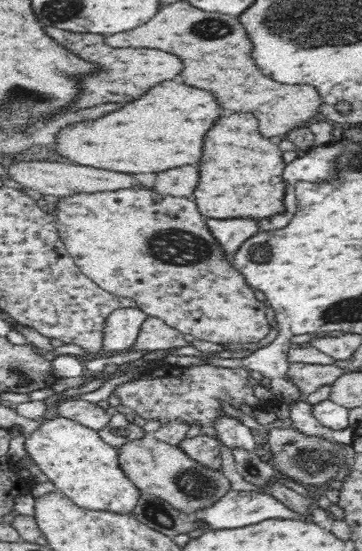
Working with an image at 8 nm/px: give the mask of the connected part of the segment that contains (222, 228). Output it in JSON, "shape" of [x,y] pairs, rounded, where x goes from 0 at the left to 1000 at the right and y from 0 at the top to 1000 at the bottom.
{"shape":[[[572,394],[566,399],[580,428],[588,430],[591,443],[610,450],[616,470],[649,457],[693,428],[704,428],[721,410],[710,396],[594,396]]]}

